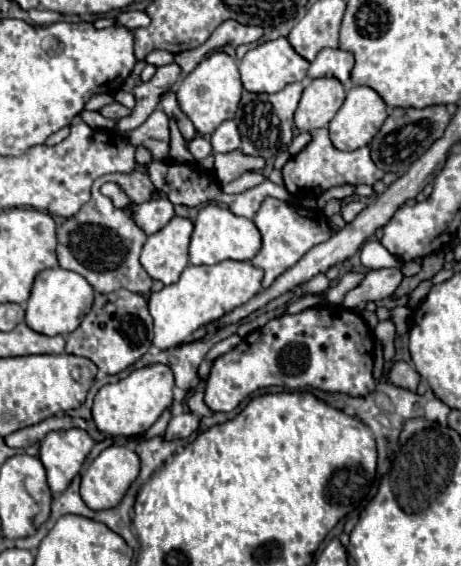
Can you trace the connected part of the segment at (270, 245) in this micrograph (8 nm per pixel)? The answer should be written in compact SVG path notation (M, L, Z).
M267 197L259 211L255 213L253 223L257 225L261 237L263 237L263 245L259 249L259 253L251 259L251 263L259 269L265 271L263 277L263 287L267 289L283 271L287 271L289 267L293 267L311 247L327 241L331 237L331 229L325 221L325 217L309 213L307 209L299 207L299 205L291 205L287 201L279 201L273 197Z

